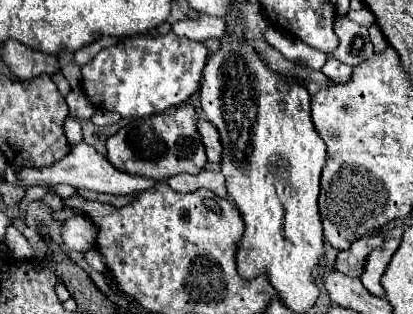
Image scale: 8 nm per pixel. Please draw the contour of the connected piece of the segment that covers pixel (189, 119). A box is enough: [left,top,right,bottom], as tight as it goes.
[107,104,207,180]

